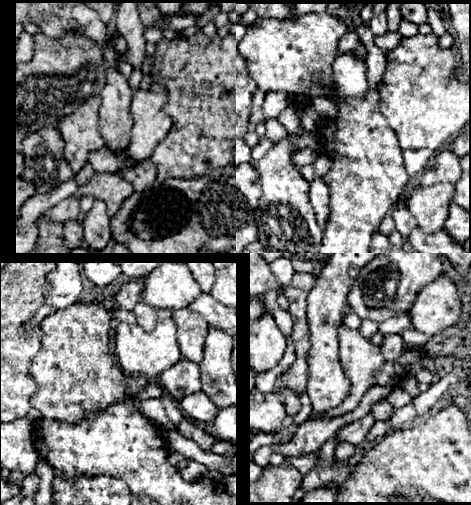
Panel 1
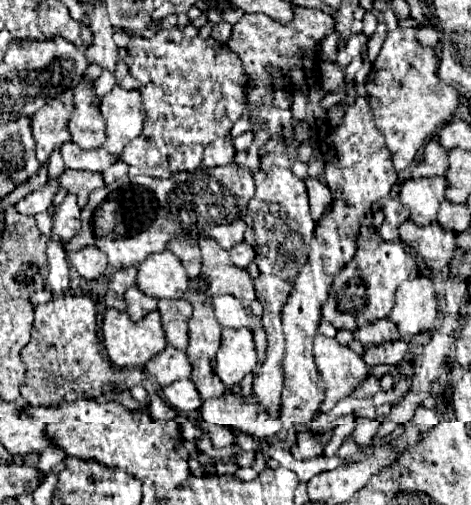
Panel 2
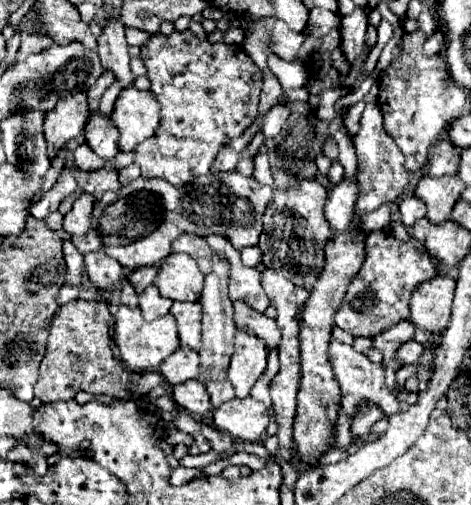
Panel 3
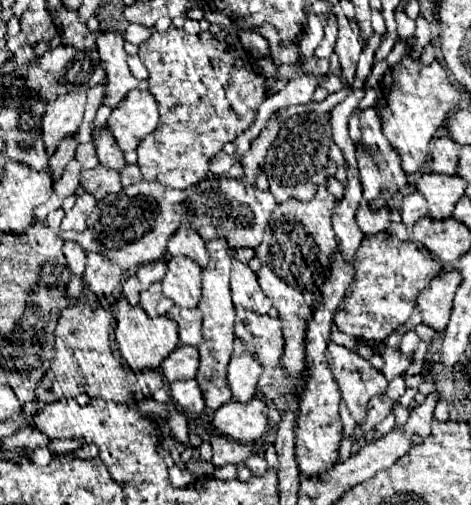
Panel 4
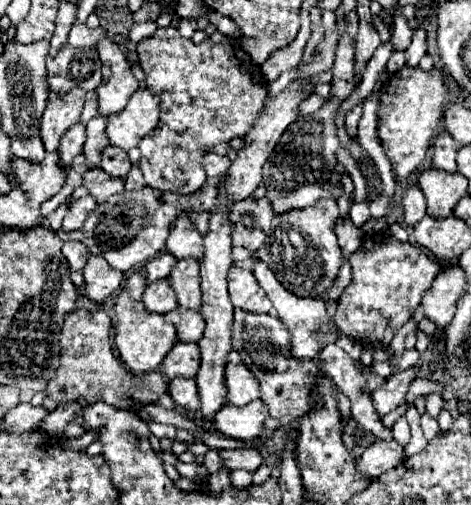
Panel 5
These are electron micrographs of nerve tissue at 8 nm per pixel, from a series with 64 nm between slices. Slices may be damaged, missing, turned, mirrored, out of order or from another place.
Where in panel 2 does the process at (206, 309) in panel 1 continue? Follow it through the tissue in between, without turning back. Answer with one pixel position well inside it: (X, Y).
(230, 312)

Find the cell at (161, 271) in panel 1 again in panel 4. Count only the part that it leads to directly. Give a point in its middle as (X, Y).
(182, 283)

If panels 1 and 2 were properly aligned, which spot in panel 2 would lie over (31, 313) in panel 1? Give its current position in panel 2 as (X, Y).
(18, 302)

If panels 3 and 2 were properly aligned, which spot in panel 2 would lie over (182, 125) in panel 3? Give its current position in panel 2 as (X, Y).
(169, 124)

